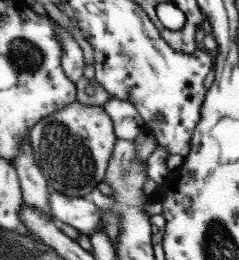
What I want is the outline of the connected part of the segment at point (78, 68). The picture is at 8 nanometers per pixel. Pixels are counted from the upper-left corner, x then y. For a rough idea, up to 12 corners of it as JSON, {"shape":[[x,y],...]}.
{"shape":[[55,22],[64,47],[61,60],[66,78],[76,84],[84,76],[82,48],[66,28]]}

